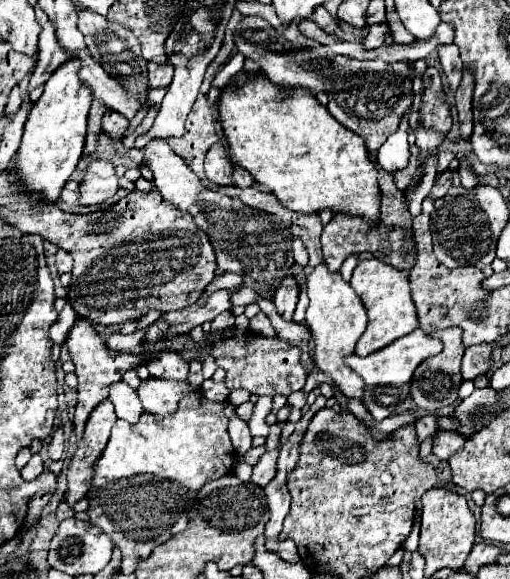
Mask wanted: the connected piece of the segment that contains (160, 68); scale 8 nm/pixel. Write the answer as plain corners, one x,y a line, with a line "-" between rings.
148,63
148,87
156,89
156,87
168,87
172,83
172,65
164,63

